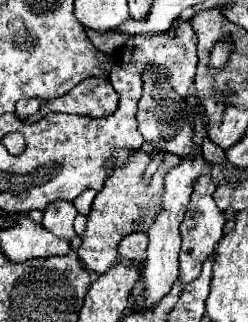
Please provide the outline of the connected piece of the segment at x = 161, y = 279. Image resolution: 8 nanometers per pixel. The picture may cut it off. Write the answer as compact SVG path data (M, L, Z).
M200 153L192 157L180 157L180 165L172 167L166 175L164 175L164 195L162 195L162 205L160 205L160 213L154 219L152 227L148 229L148 259L144 263L144 283L148 285L148 305L154 305L156 301L160 301L160 297L164 297L172 283L178 279L180 275L180 267L178 267L178 255L180 255L180 223L184 217L184 209L190 203L190 195L194 189L194 183L198 177L208 175L212 171L212 163L208 159L204 159Z

